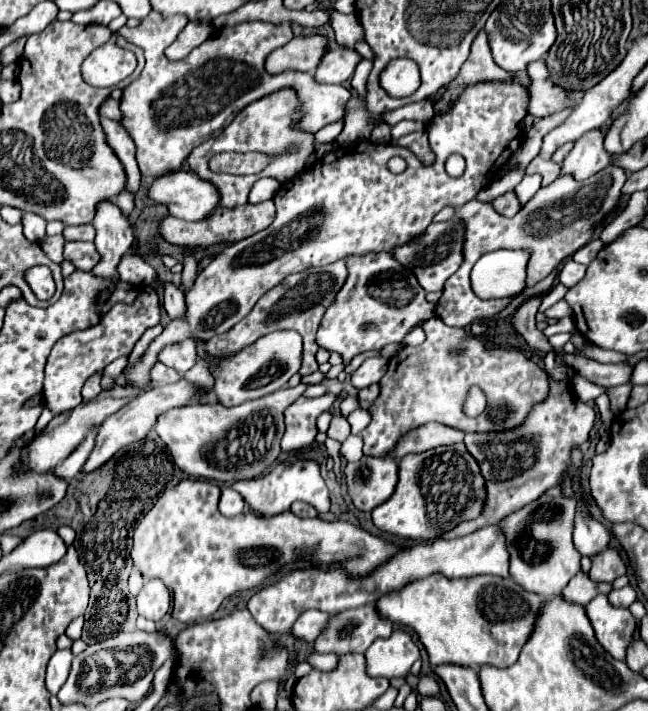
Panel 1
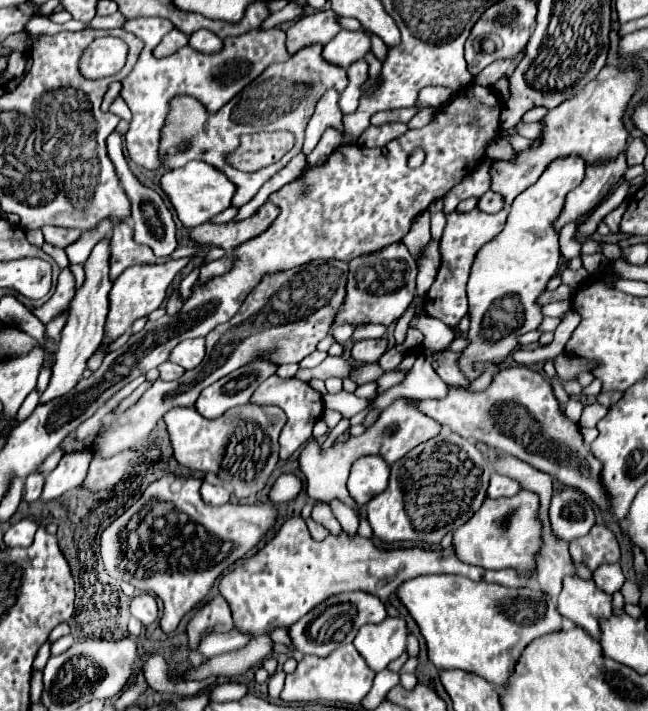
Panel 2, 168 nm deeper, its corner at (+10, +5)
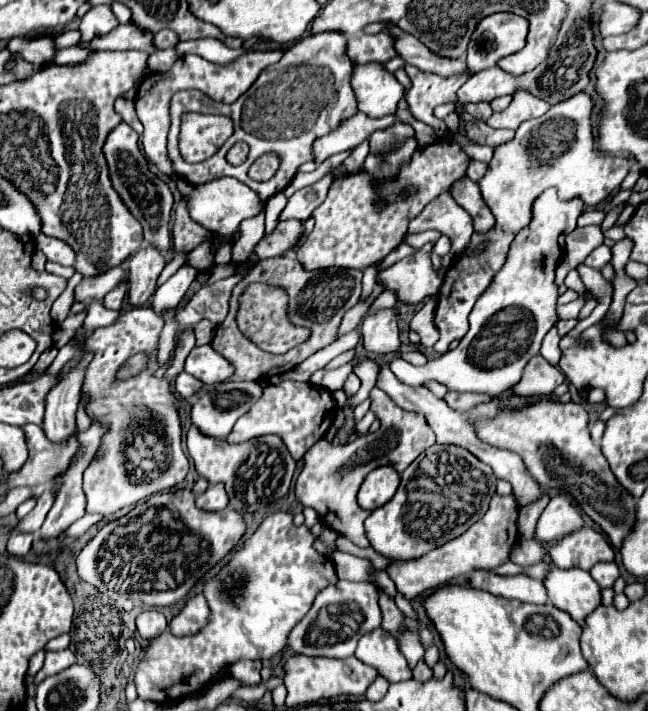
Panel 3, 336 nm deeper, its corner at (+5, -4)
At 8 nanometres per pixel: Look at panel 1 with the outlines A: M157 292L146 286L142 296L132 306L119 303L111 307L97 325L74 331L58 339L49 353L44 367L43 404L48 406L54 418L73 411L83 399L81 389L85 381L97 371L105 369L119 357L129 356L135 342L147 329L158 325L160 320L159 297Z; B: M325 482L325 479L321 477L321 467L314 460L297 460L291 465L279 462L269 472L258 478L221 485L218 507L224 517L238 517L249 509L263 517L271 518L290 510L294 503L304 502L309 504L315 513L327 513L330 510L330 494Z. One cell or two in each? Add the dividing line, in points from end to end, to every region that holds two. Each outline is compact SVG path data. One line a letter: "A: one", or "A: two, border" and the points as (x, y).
A: one
B: two, border (229, 485), (242, 497), (247, 509)

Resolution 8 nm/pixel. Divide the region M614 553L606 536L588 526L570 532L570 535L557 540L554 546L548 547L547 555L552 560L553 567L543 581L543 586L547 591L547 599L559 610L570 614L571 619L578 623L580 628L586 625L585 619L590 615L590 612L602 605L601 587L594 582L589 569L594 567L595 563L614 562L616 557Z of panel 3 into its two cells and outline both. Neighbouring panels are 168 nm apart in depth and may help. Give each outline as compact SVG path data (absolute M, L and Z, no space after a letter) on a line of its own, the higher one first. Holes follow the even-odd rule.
M588 526L570 532L570 535L557 540L557 543L549 546L547 550L553 567L579 567L586 571L594 567L595 563L614 562L614 553L606 536Z
M552 567L545 577L547 599L559 610L570 614L571 619L583 628L590 612L602 605L602 591L589 571L579 567L560 569Z

